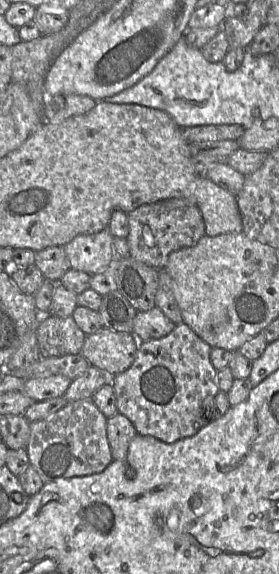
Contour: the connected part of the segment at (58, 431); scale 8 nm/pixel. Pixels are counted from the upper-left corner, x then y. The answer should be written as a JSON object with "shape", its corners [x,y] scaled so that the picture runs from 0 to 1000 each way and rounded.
{"shape":[[[330,695],[244,700],[168,730],[111,735],[93,780],[104,805],[158,843],[208,834],[362,824],[405,803],[384,763],[387,728]]]}

